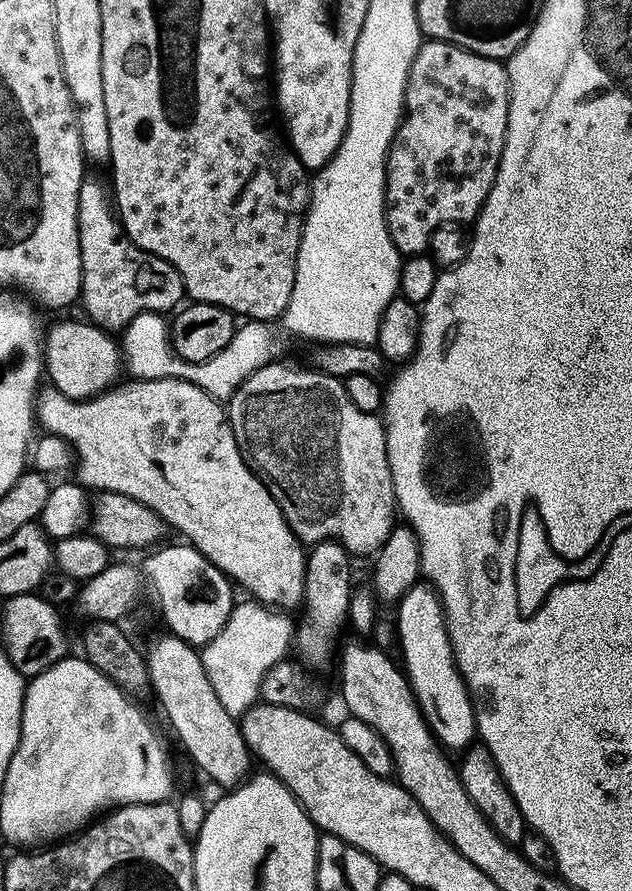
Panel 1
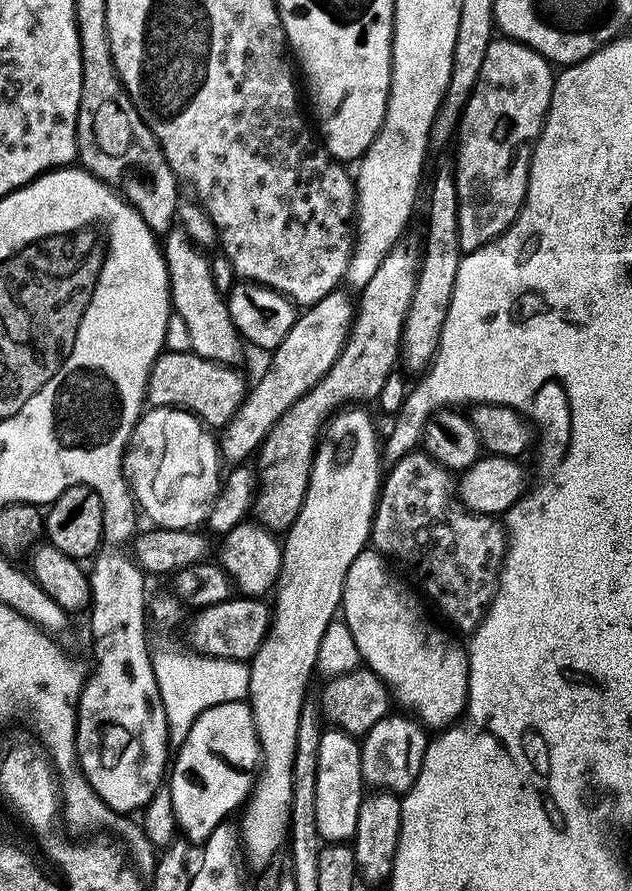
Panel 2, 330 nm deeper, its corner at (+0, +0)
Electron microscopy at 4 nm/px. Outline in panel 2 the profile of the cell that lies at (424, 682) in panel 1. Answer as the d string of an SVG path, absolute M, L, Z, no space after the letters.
M365 548L358 554L354 562L351 563L350 570L347 571L346 582L343 586L343 598L341 600L341 613L343 621L349 626L354 640L359 648L365 665L373 670L389 689L392 691L395 701L398 701L406 708L409 713L412 713L425 727L429 729L436 728L435 730L442 730L446 727L451 727L464 713L468 702L468 686L469 686L469 664L468 654L462 644L458 644L452 637L446 633L435 630L435 628L424 618L417 600L410 594L409 590L402 586L397 580L385 569L388 566L387 559L380 555L375 549Z

